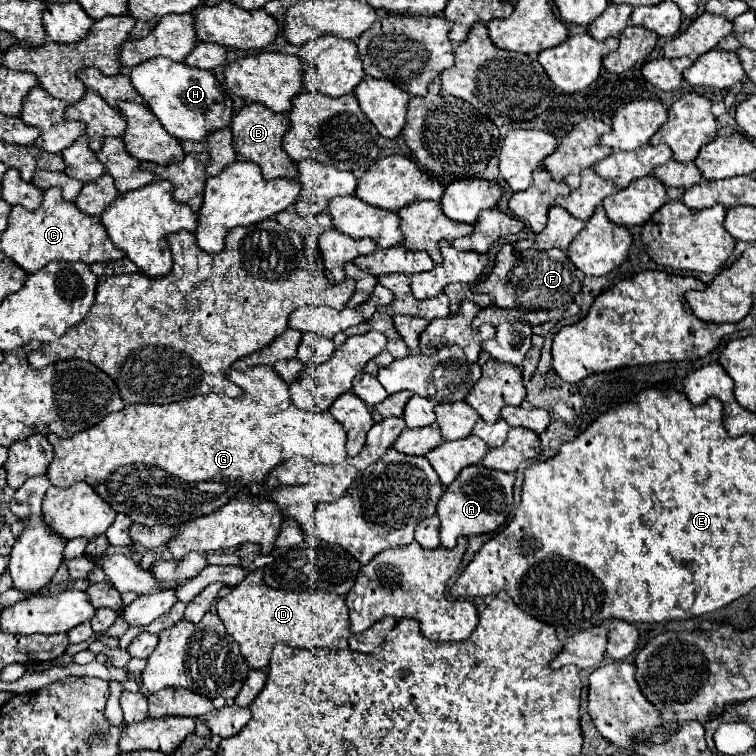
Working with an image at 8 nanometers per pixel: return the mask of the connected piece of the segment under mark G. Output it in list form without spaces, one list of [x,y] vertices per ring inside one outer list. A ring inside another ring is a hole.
[[[255,366],[245,372],[229,370],[227,376],[231,380],[227,378],[227,386],[233,388],[230,398],[209,394],[167,406],[133,404],[105,416],[101,424],[77,432],[67,440],[49,434],[47,438],[55,450],[55,458],[47,470],[51,484],[69,488],[75,482],[87,482],[107,504],[127,514],[135,524],[149,528],[163,524],[179,526],[225,506],[241,488],[263,484],[275,464],[287,462],[297,454],[315,464],[341,464],[347,458],[345,428],[329,412],[315,414],[295,408],[289,396],[289,384],[271,366]]]

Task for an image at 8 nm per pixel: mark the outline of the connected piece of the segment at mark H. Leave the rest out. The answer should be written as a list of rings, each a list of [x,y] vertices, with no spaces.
[[[151,58],[131,68],[131,82],[163,128],[179,140],[203,142],[211,132],[231,124],[231,100],[209,70],[197,70],[169,58]]]

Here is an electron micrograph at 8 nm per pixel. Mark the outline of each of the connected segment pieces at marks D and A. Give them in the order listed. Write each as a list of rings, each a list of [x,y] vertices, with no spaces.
[[[255,572],[247,574],[241,584],[231,588],[227,596],[217,600],[217,614],[223,620],[227,632],[239,644],[241,654],[245,656],[249,666],[255,670],[263,670],[269,666],[269,656],[275,642],[285,642],[295,648],[347,648],[371,654],[375,646],[383,642],[383,632],[387,632],[389,626],[397,624],[395,618],[383,618],[375,622],[371,630],[363,634],[353,634],[345,598],[341,598],[339,594],[321,590],[275,590],[263,584],[261,576],[255,576]]]
[[[481,464],[467,466],[451,486],[445,488],[437,504],[437,516],[441,520],[441,546],[453,548],[461,536],[479,536],[501,528],[513,506],[513,482],[515,476],[499,470],[487,470]]]

